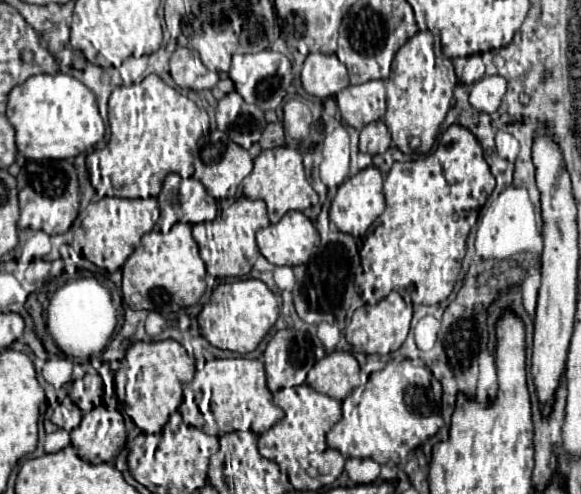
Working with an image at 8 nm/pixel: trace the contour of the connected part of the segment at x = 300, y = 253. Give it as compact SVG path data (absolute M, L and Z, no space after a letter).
M288 212L278 224L256 232L260 254L274 266L306 264L314 252L316 228L302 212Z

